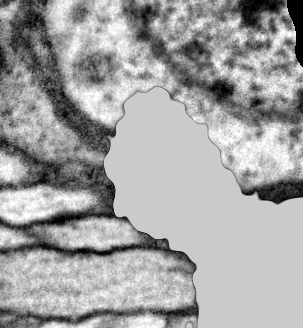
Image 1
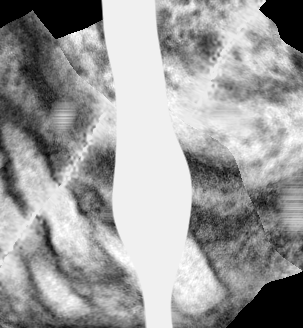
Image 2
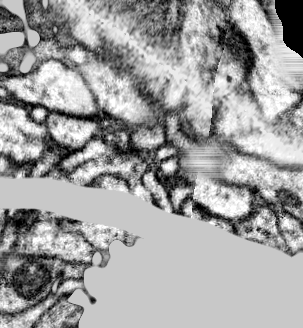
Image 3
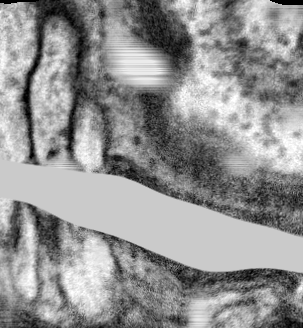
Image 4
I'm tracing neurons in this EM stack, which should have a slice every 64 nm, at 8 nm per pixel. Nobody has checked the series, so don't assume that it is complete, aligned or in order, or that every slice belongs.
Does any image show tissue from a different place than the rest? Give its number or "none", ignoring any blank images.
3

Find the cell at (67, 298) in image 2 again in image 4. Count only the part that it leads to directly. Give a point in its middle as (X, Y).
(23, 253)

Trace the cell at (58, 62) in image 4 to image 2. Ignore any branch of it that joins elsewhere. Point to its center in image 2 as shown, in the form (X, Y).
(33, 180)

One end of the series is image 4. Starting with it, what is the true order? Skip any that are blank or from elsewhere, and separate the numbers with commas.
4, 2, 1

